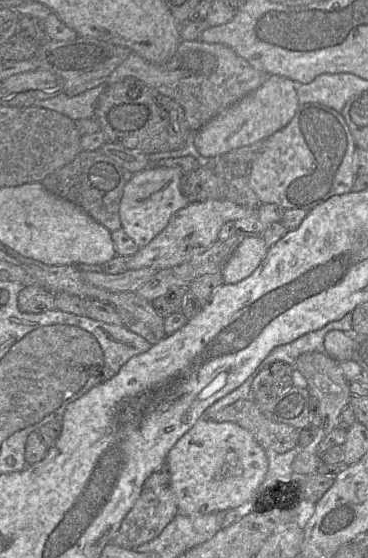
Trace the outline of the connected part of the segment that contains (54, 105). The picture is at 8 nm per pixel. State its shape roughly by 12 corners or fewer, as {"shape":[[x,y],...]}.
{"shape":[[107,84],[78,95],[64,92],[35,102],[73,121],[95,117]]}

